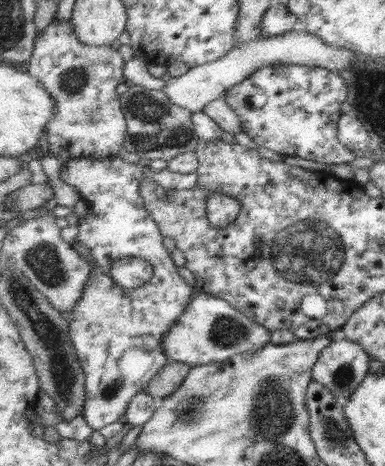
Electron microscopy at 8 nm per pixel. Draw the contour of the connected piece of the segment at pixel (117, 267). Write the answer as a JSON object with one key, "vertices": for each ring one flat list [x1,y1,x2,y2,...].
{"vertices":[[126,257,111,264,113,280,126,290,146,285,152,279,154,266,147,259]]}

